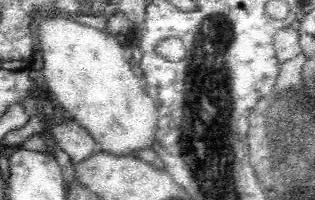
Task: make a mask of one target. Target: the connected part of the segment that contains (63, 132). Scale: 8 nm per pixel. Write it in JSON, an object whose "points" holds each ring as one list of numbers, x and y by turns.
{"points":[[72,118,66,124,54,124,52,134,58,146,65,150,73,163,78,163,98,149,88,131]]}

